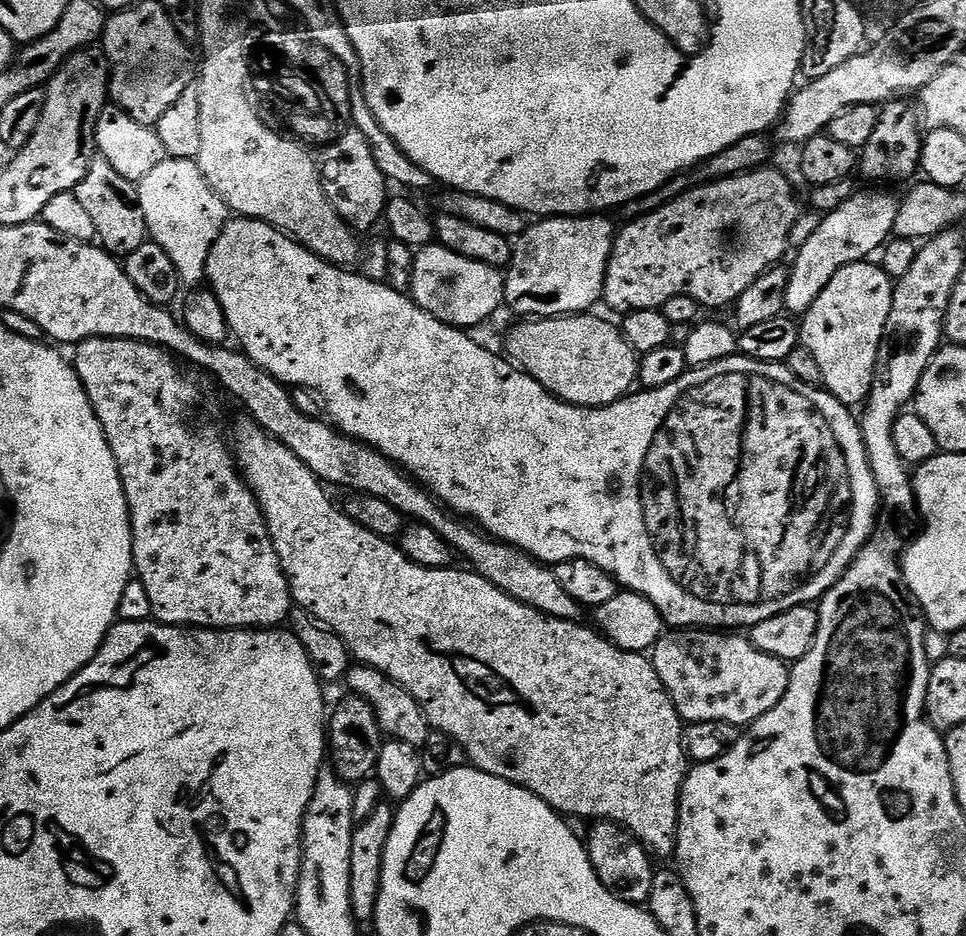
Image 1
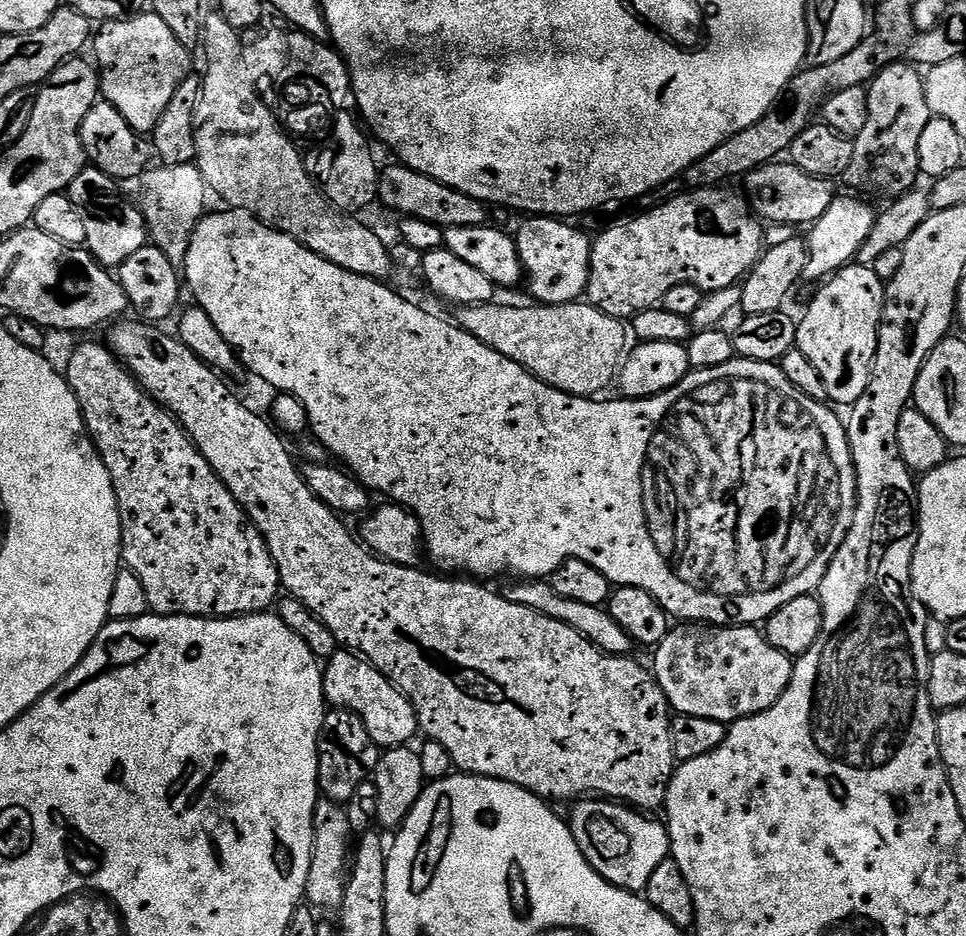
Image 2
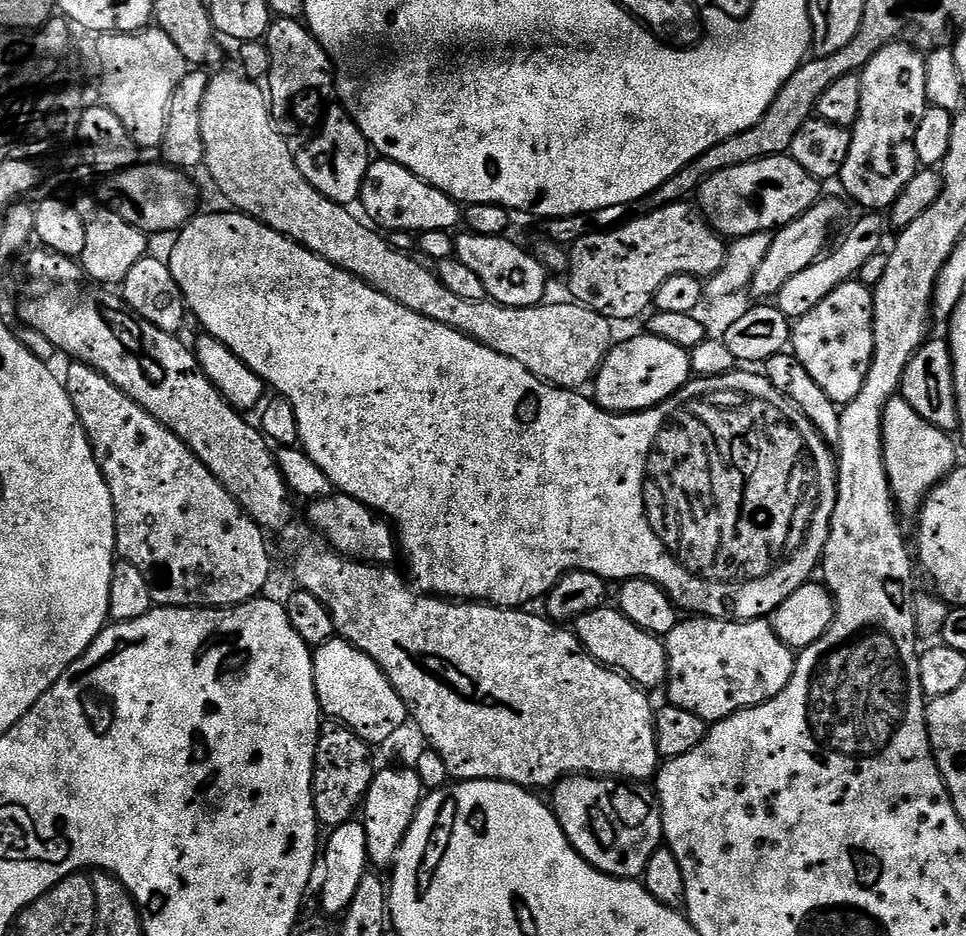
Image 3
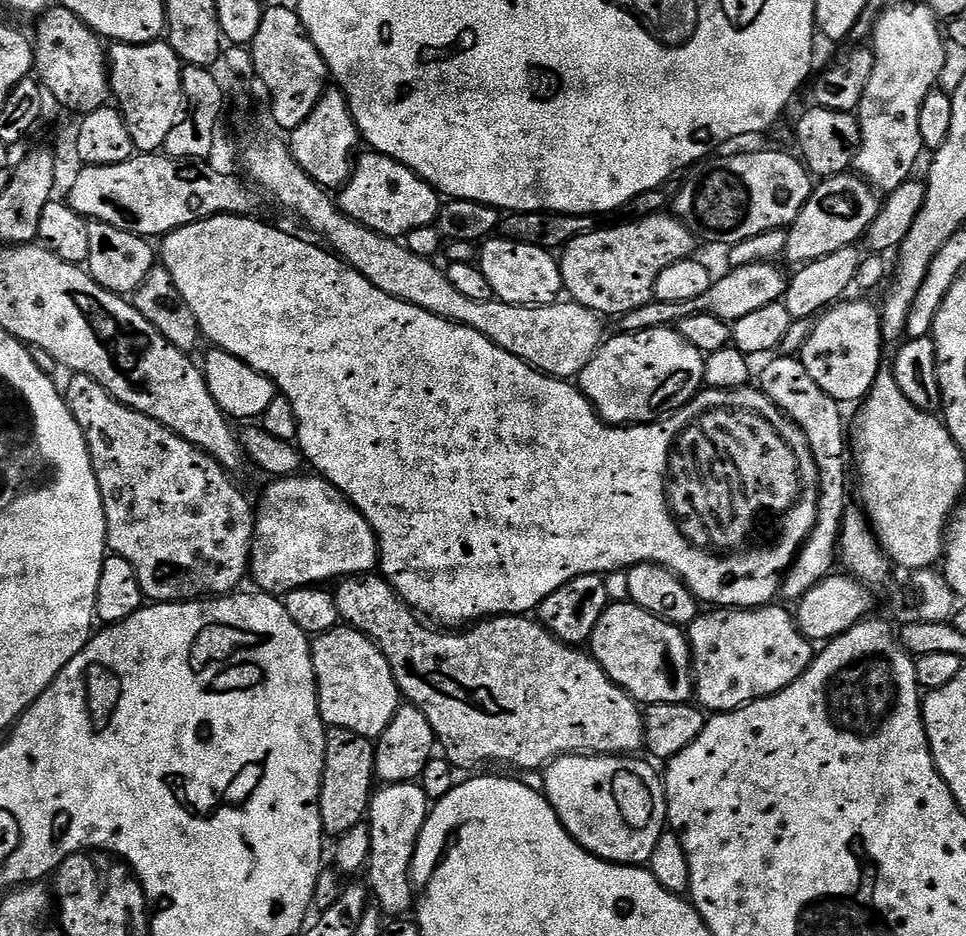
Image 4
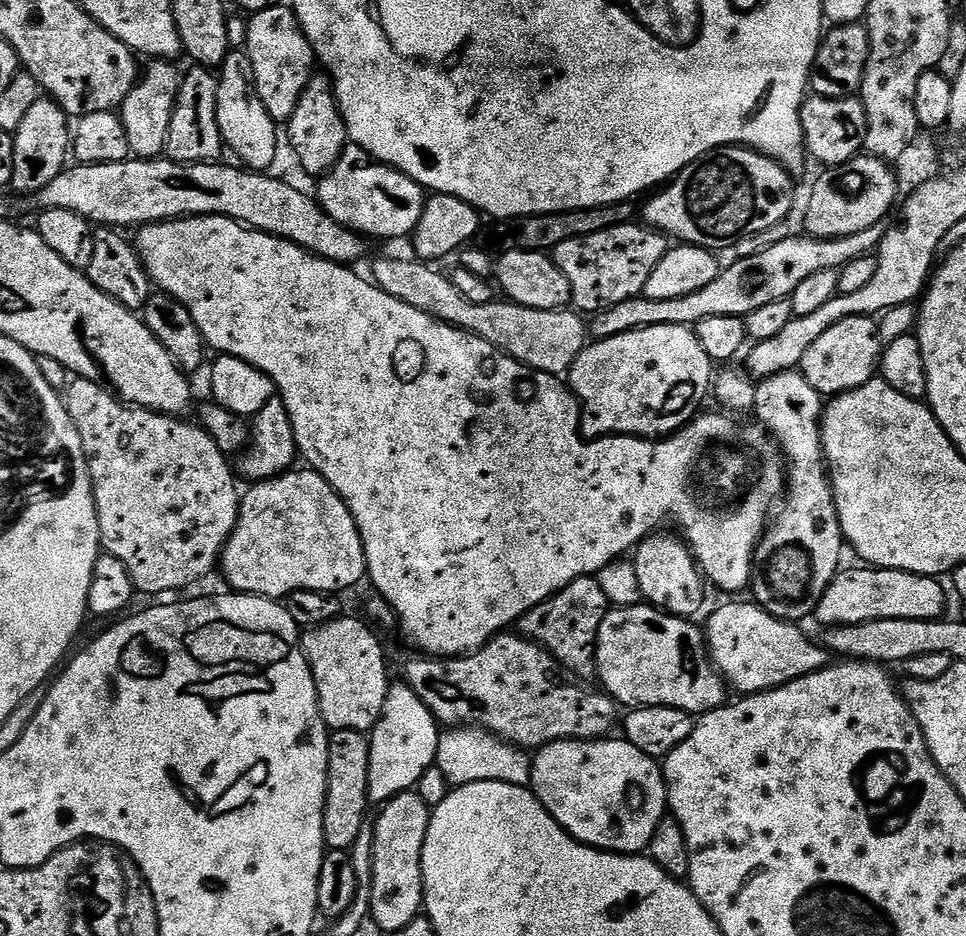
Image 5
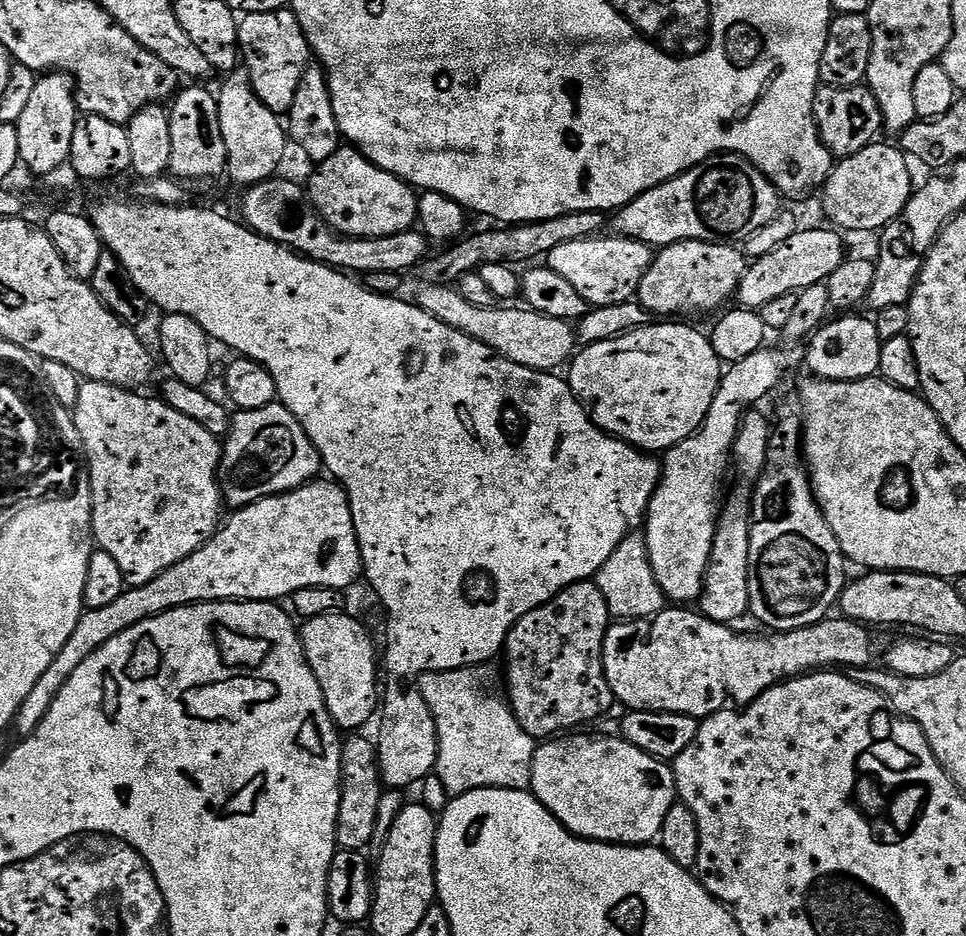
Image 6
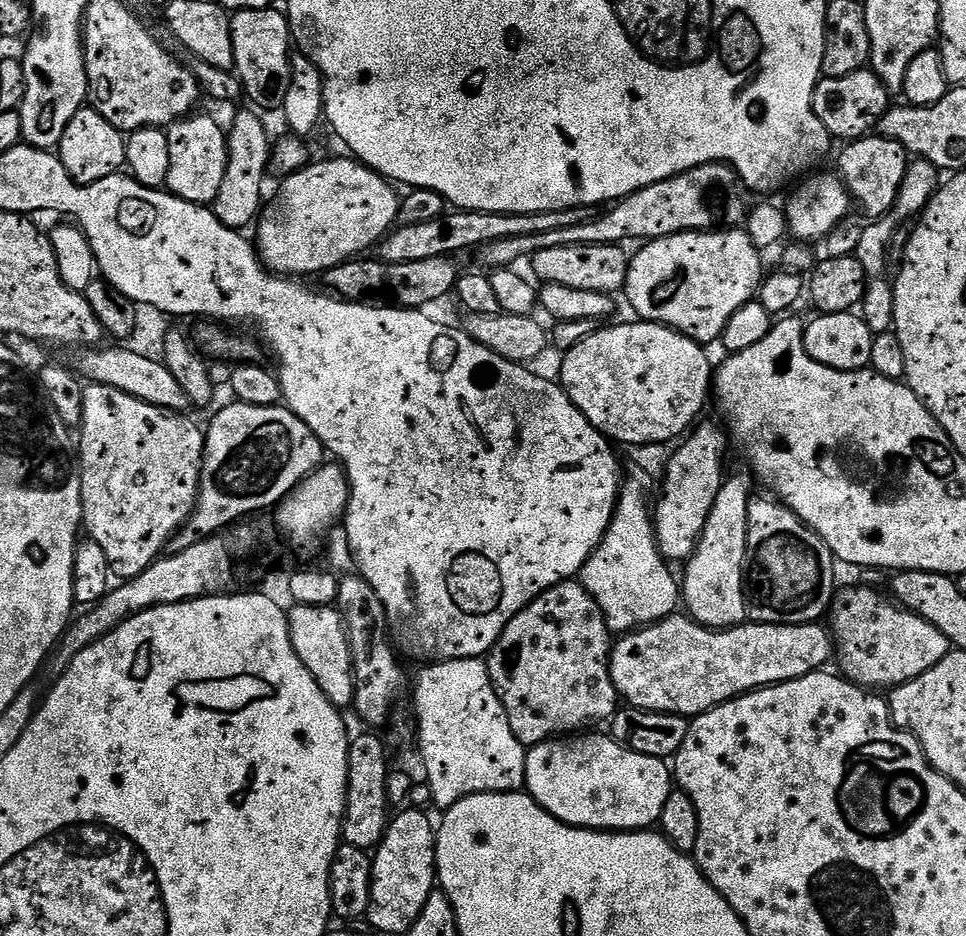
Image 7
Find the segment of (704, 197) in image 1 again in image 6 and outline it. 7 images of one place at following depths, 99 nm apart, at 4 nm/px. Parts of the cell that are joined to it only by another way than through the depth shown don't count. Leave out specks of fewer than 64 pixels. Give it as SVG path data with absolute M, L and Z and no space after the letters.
M604 235L562 242L562 246L554 246L546 257L546 266L554 270L554 274L562 274L562 278L566 278L566 282L570 282L570 286L574 286L574 290L578 290L578 294L582 294L592 308L618 306L618 302L632 300L639 293L640 282L654 255L647 244L625 236Z

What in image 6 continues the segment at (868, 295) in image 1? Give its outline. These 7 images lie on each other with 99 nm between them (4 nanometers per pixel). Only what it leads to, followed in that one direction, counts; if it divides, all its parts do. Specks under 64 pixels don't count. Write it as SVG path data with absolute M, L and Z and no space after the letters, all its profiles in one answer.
M844 314L841 320L829 319L807 341L806 364L813 377L822 380L865 380L880 371L880 346L875 319L860 314Z

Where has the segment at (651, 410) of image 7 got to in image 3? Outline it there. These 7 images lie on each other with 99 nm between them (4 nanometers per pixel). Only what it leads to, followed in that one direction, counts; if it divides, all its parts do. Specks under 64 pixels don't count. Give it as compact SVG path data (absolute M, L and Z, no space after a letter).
M651 334L636 336L633 340L624 340L615 345L609 352L604 365L600 367L594 381L596 388L595 403L601 408L607 408L609 412L623 414L626 412L645 412L647 408L656 408L675 396L693 375L692 358L689 349L678 346L666 338L658 338Z

